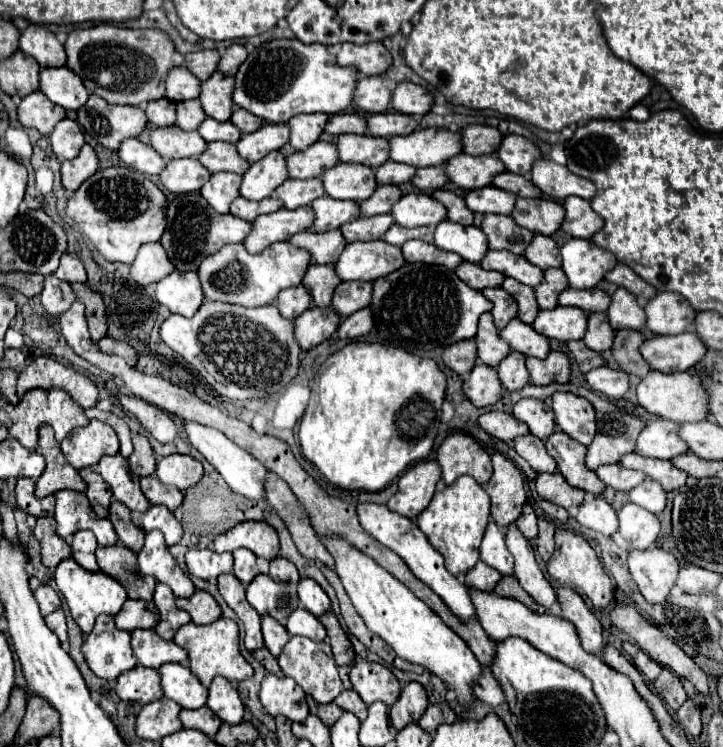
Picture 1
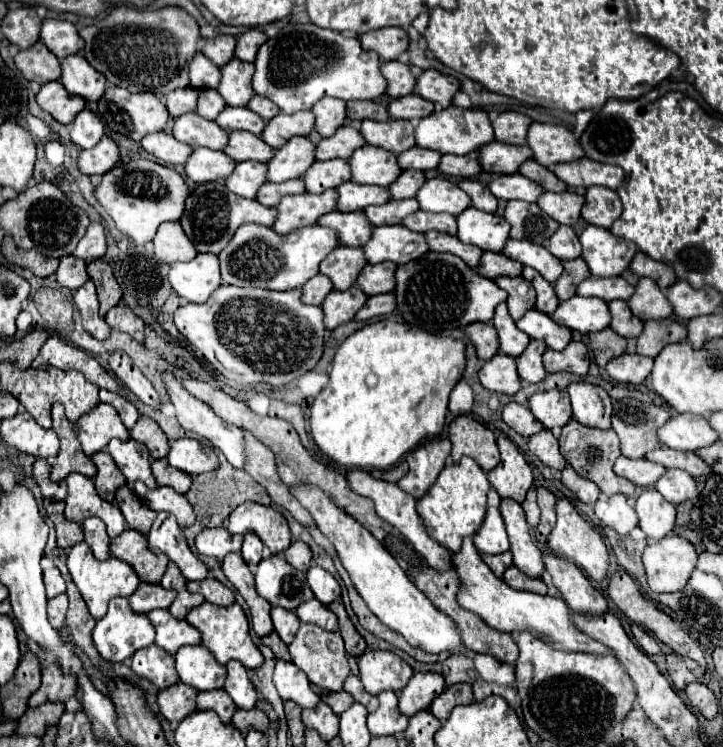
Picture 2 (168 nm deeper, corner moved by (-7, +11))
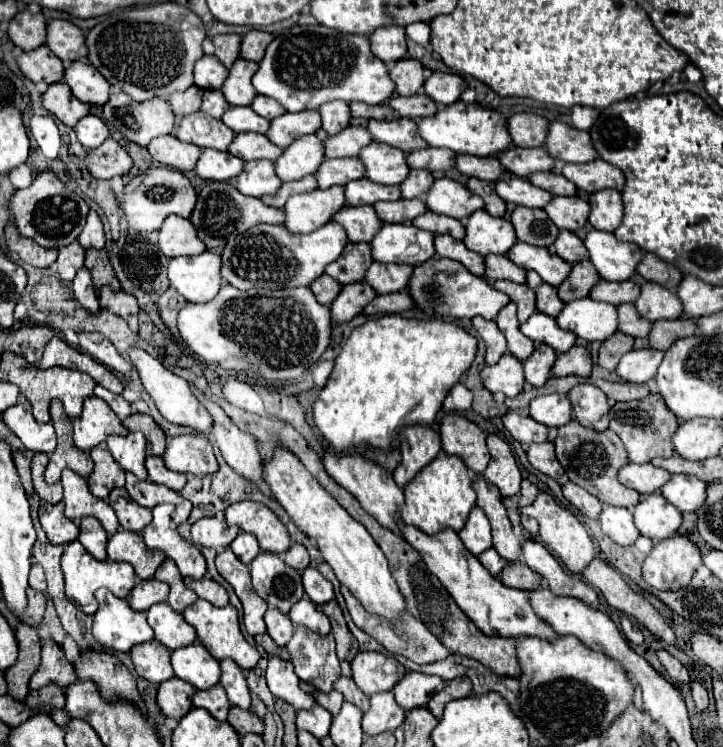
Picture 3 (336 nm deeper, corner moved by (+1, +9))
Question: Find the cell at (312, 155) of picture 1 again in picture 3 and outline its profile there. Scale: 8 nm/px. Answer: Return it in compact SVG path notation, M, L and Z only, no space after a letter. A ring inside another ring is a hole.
M346 127L334 137L328 137L324 141L324 155L328 159L332 157L356 157L362 147L366 147L372 141L370 133L364 127Z

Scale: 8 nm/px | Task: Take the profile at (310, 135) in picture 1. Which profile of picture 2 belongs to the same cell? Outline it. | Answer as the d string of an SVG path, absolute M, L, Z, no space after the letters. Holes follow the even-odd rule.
M322 97L322 101L312 107L312 113L316 115L316 131L322 137L330 137L346 121L346 101L338 101L336 97Z

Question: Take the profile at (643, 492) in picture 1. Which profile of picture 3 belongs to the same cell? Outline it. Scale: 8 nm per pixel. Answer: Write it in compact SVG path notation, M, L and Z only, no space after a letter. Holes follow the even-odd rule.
M672 475L660 493L680 511L698 511L706 499L706 483L692 475Z

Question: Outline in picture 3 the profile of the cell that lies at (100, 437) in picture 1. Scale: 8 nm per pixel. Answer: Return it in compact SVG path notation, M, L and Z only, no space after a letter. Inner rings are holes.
M98 397L84 401L84 411L72 421L74 443L80 451L90 451L100 445L108 435L128 435L128 429L120 423L114 411Z

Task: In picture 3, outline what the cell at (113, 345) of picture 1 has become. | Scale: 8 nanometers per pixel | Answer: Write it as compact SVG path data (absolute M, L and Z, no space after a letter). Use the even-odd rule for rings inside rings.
M102 287L100 291L100 309L114 311L114 315L124 317L130 331L138 333L138 301L124 291L110 291L110 287Z

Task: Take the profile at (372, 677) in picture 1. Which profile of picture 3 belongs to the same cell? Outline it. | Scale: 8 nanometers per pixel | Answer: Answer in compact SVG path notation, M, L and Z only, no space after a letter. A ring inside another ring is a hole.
M362 651L352 661L352 677L364 695L390 691L404 675L406 669L392 655L376 651Z

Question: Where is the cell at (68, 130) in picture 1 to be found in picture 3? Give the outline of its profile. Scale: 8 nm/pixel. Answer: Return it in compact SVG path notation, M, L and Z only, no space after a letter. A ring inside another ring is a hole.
M96 115L82 117L76 123L74 131L76 131L78 141L86 149L96 149L96 147L100 147L108 139L108 127L106 127L106 123L100 117L96 117Z

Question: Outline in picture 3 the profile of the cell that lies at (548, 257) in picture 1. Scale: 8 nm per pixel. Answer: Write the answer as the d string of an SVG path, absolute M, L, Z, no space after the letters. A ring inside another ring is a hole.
M560 231L552 245L552 251L568 263L576 263L576 261L582 261L588 257L588 251L586 251L582 239L576 237L576 233L572 233L572 231Z

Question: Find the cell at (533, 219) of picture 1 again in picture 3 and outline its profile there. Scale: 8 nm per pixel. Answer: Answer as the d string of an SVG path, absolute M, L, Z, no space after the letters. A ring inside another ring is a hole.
M552 197L552 201L544 207L546 215L556 223L558 229L578 231L588 221L588 201L580 197Z

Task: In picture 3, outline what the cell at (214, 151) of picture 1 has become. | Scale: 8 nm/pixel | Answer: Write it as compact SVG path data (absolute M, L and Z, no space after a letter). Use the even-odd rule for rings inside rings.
M238 133L228 147L228 153L234 153L242 161L252 161L252 159L276 161L278 155L282 153L282 149L276 147L274 143L270 143L260 133Z

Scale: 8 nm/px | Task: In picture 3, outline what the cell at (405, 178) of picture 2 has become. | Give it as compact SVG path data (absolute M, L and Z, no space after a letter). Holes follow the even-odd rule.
M410 171L408 179L404 179L400 183L400 191L402 191L402 199L414 199L424 195L430 185L432 185L434 177L430 171Z

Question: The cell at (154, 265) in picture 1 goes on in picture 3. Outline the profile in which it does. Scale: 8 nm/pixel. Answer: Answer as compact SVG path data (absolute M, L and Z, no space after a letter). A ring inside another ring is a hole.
M176 215L166 217L158 229L158 247L168 259L182 255L200 255L206 249L206 245L198 239L192 223Z

